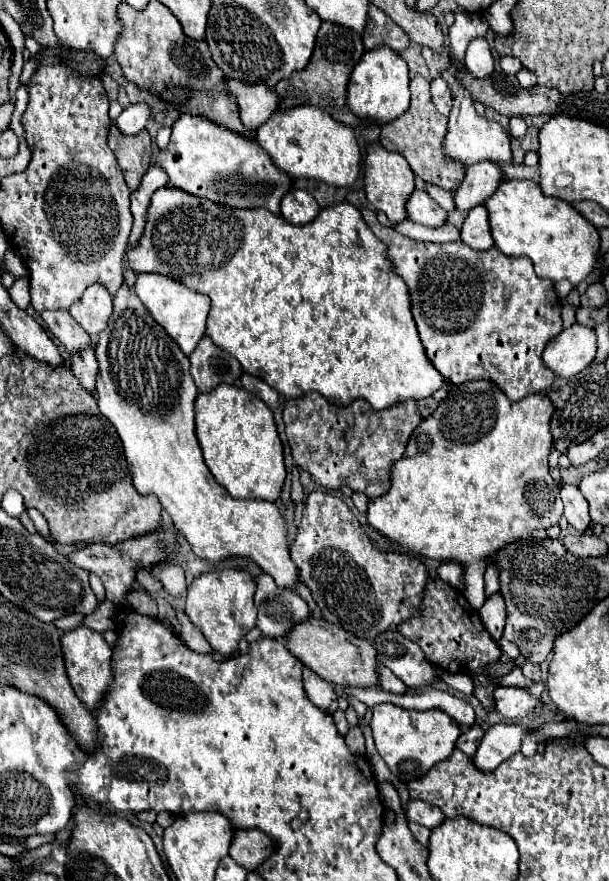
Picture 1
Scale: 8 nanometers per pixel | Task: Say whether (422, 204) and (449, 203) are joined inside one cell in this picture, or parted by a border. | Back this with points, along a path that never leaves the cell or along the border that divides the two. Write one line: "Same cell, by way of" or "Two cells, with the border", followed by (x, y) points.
Two cells, with the border (426, 191), (427, 194), (429, 194), (429, 196), (431, 196), (431, 198), (435, 200), (437, 204), (441, 205), (441, 208), (444, 208), (448, 212)

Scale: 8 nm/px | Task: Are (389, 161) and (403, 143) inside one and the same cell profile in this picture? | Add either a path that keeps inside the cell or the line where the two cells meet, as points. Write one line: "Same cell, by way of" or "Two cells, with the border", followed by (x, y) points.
Two cells, with the border (378, 143), (385, 150), (398, 152), (401, 156), (404, 156), (416, 175)

